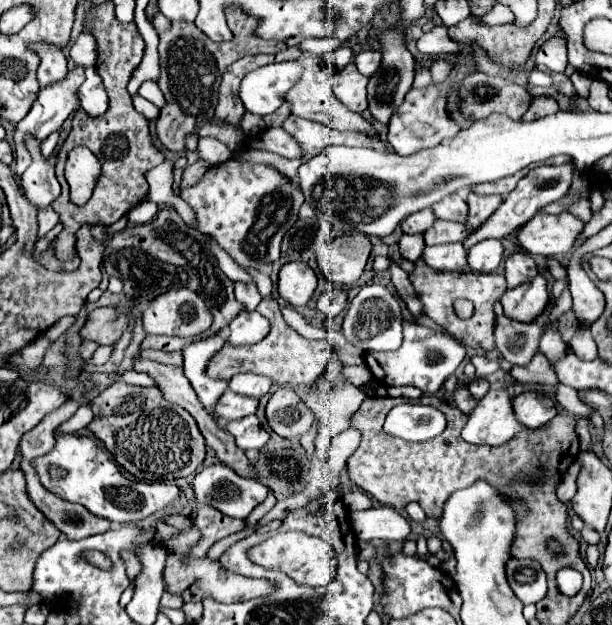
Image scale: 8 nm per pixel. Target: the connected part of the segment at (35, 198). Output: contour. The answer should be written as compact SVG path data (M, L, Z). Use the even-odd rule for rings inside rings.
M32 145L32 165L20 177L20 187L36 207L48 207L60 195L60 183L54 177L54 163L42 157L42 145Z

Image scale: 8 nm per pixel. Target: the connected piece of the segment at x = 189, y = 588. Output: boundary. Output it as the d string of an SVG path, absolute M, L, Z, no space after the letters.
M172 515L168 517L168 523L182 529L184 533L174 537L172 541L168 541L168 561L166 561L166 569L164 569L164 579L168 583L168 591L176 593L180 597L184 597L184 601L200 601L202 597L212 597L220 603L238 603L238 601L250 601L256 597L266 597L268 593L272 593L274 585L268 579L252 579L252 577L242 577L230 571L224 571L218 567L218 561L208 561L208 559L196 559L190 561L186 557L186 551L192 543L196 543L200 539L198 529L192 525L190 517L182 517L182 515Z

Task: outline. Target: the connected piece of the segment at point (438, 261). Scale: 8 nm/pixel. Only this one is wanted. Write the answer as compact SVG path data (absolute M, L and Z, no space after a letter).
M462 243L426 247L422 261L436 271L458 271L466 267L466 249L462 247Z

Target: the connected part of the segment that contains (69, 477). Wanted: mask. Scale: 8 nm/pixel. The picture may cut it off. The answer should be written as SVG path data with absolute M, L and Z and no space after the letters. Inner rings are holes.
M58 435L54 449L38 457L34 461L38 469L42 485L60 499L70 503L84 505L92 515L114 521L114 523L132 523L144 519L144 515L154 515L172 505L172 501L180 495L180 489L172 483L144 483L132 477L126 477L118 465L110 459L110 455L102 449L96 437L88 435ZM56 465L66 471L64 477L54 479L50 475L50 467Z

